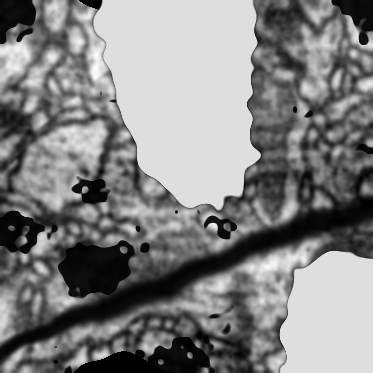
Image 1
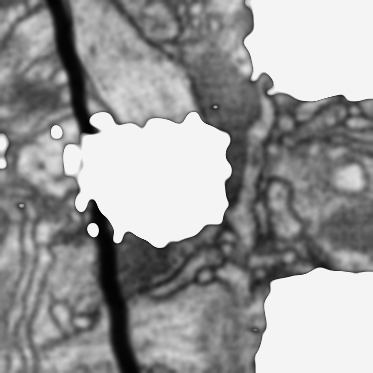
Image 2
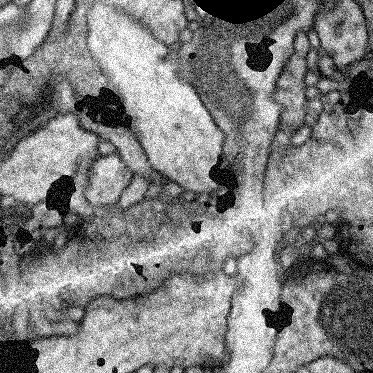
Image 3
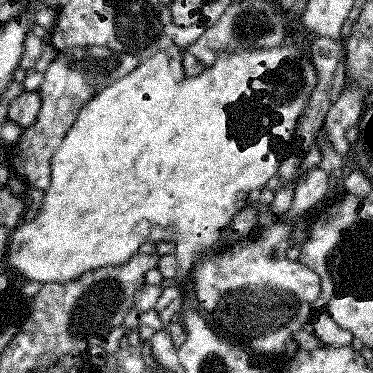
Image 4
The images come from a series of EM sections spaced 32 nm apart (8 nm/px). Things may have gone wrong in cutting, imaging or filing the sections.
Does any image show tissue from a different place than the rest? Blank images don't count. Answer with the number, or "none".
4

